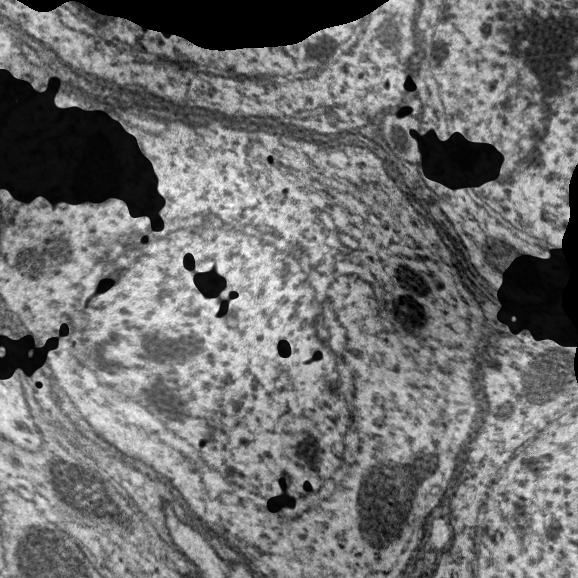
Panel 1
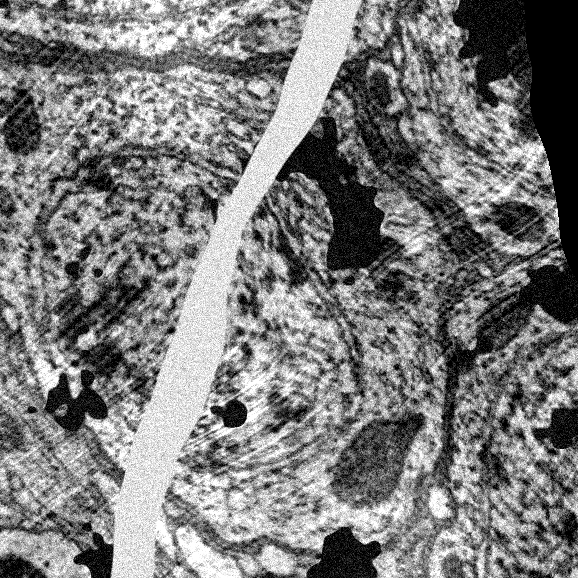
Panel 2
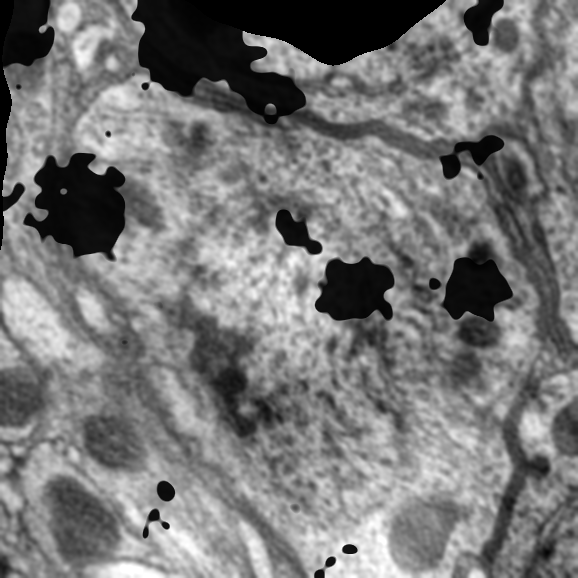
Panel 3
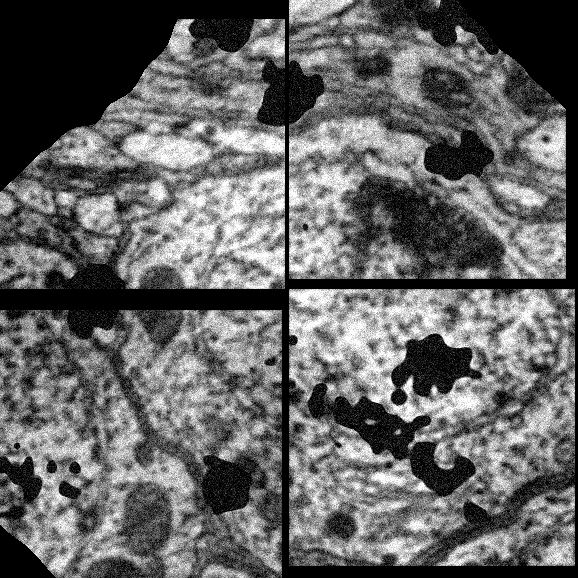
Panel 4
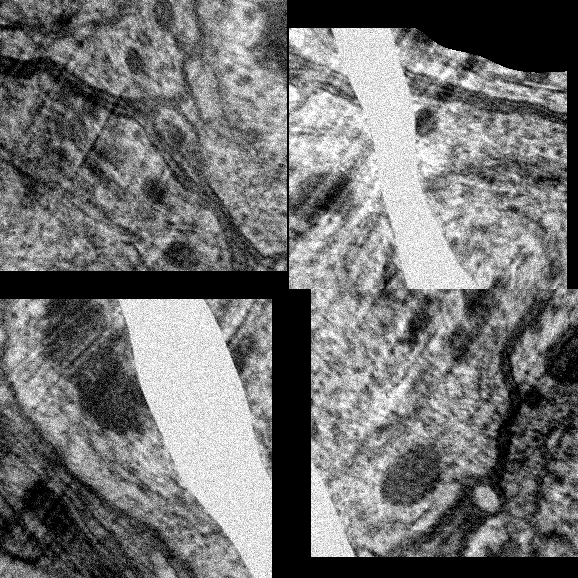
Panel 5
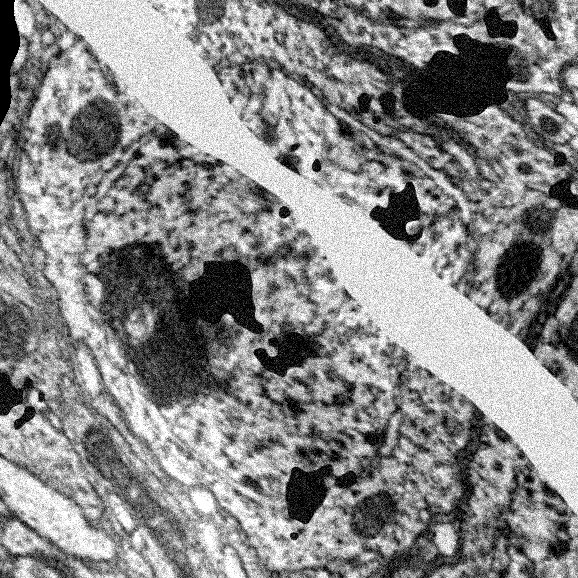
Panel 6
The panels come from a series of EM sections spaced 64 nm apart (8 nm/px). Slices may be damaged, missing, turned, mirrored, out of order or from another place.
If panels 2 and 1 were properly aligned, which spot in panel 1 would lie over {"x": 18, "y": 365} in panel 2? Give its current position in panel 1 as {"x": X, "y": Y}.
{"x": 62, "y": 411}

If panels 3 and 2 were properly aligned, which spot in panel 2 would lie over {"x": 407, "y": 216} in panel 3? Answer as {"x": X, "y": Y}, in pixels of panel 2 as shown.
{"x": 249, "y": 130}

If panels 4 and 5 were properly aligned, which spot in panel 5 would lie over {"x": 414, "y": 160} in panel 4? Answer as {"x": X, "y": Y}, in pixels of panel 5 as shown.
{"x": 59, "y": 411}

